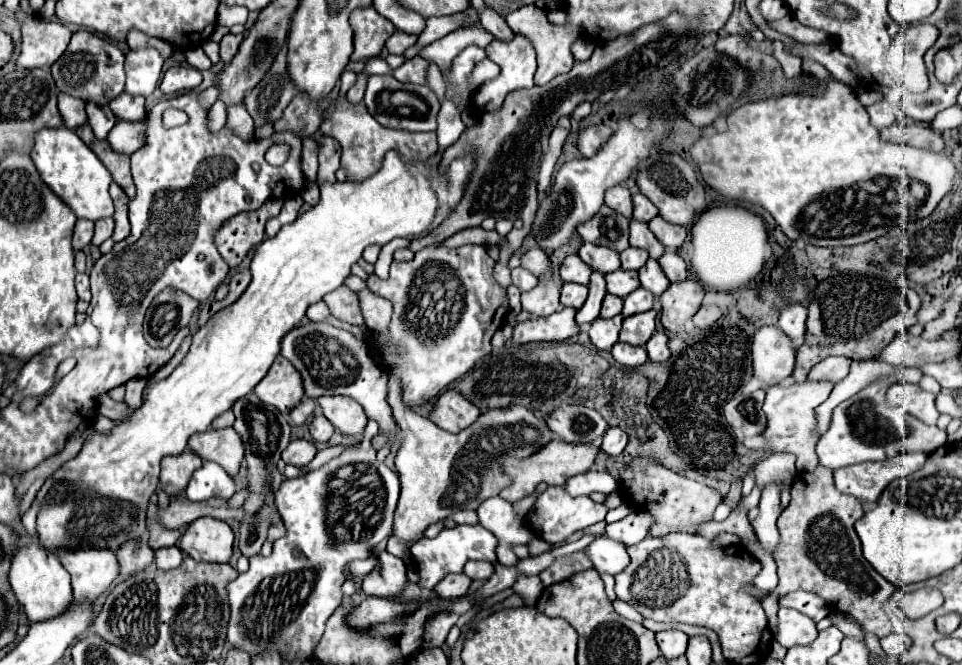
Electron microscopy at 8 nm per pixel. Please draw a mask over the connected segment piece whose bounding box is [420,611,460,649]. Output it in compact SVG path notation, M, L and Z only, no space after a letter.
M448 611L436 613L432 619L428 619L426 625L424 625L422 647L420 647L420 649L428 649L428 647L436 647L436 645L438 645L438 647L444 645L444 639L446 639L450 627L454 627L458 619L460 619L458 613L448 613Z

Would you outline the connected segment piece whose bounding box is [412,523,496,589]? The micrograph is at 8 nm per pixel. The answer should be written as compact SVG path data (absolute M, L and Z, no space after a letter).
M480 523L476 525L456 525L452 529L442 529L438 537L434 539L420 539L412 546L412 559L415 560L418 573L420 573L420 585L432 589L440 579L444 579L448 573L460 573L464 563L470 559L482 559L482 561L494 561L496 559L496 539L494 535L484 529Z

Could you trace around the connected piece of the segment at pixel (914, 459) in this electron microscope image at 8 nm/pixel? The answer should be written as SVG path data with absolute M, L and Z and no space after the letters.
M898 453L894 459L884 463L858 463L834 471L836 487L842 493L854 495L860 501L874 503L886 485L894 479L908 477L926 463L926 453Z

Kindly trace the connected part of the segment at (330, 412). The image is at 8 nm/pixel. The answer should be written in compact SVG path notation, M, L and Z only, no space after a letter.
M344 395L320 397L318 399L324 417L340 429L344 435L360 435L366 427L366 413L362 405Z

